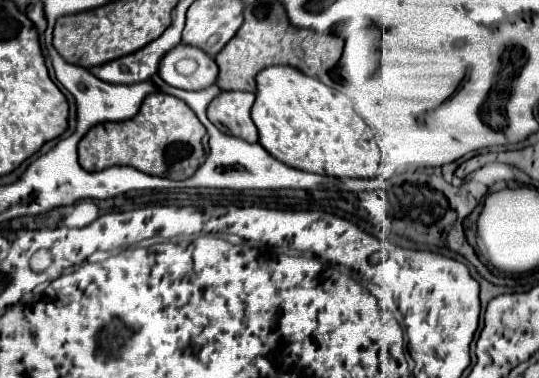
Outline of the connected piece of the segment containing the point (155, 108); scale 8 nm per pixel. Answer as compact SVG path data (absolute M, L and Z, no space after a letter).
M157 91L145 97L139 113L133 119L117 121L117 123L99 123L93 129L89 129L89 133L79 141L79 165L85 171L101 171L113 165L129 165L149 175L183 181L183 179L189 179L203 165L207 157L205 147L203 147L205 135L207 135L205 127L201 125L201 121L195 117L195 113L189 109L187 103L179 101L173 95Z

